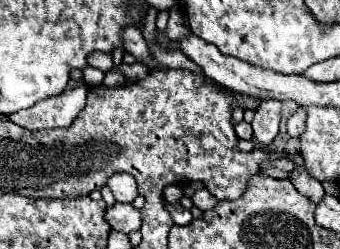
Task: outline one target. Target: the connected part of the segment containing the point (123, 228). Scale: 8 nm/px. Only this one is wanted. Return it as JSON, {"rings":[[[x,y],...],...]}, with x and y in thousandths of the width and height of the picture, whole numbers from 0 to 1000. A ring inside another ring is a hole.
{"rings":[[[338,815],[332,831],[309,839],[309,888],[338,928],[385,936],[415,912],[415,855],[379,815]]]}

